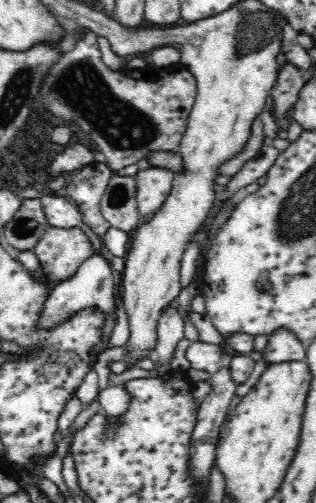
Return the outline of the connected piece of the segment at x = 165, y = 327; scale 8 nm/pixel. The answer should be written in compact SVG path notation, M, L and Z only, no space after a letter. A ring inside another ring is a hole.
M167 306L157 320L157 339L151 360L159 364L158 376L165 378L172 369L169 360L176 352L178 343L185 338L184 322L176 309Z

